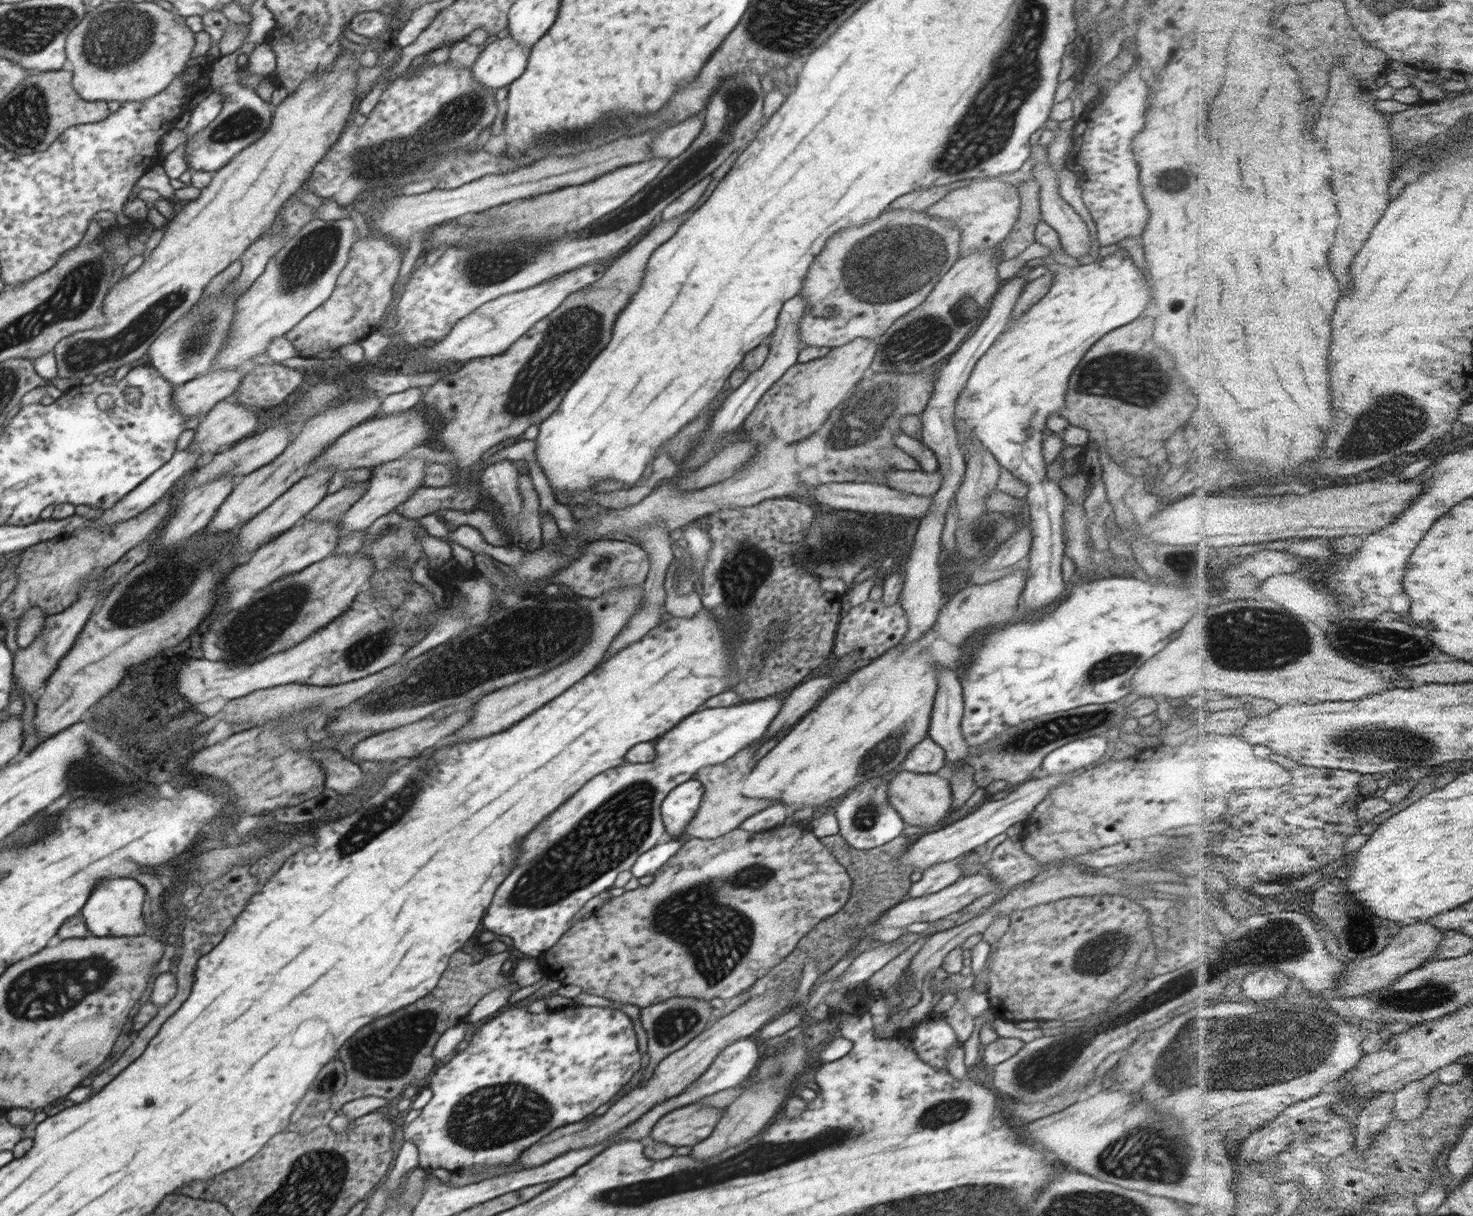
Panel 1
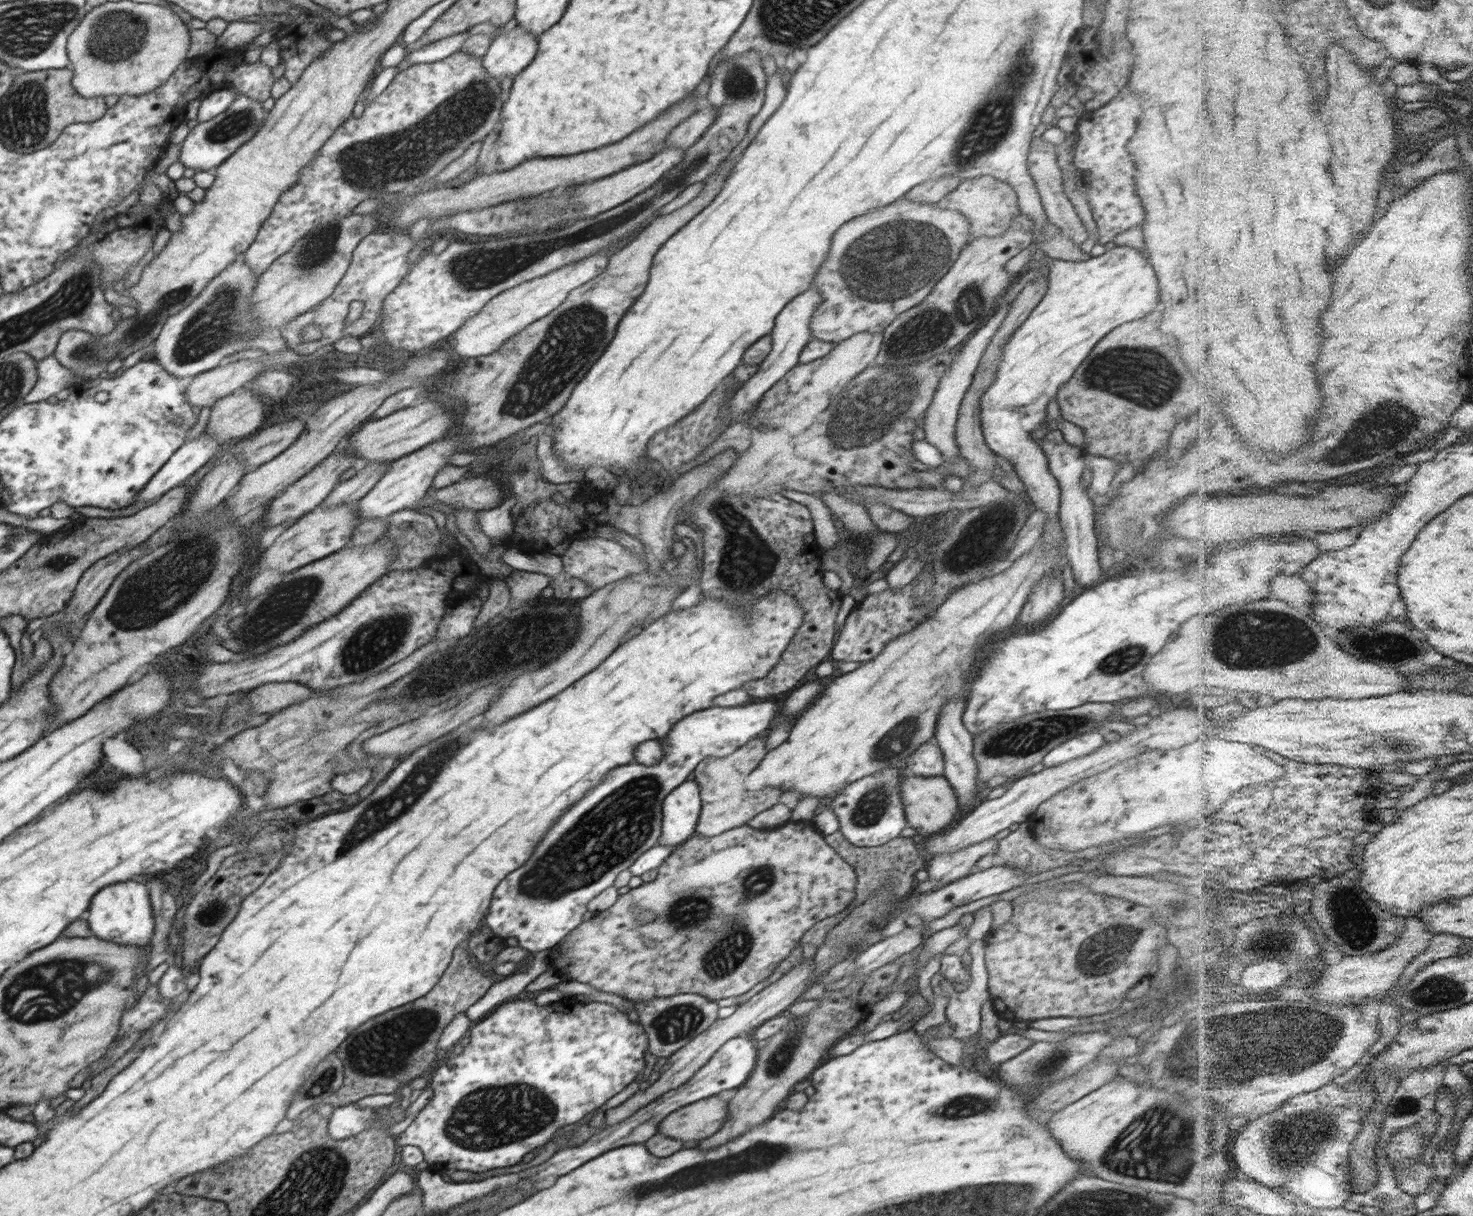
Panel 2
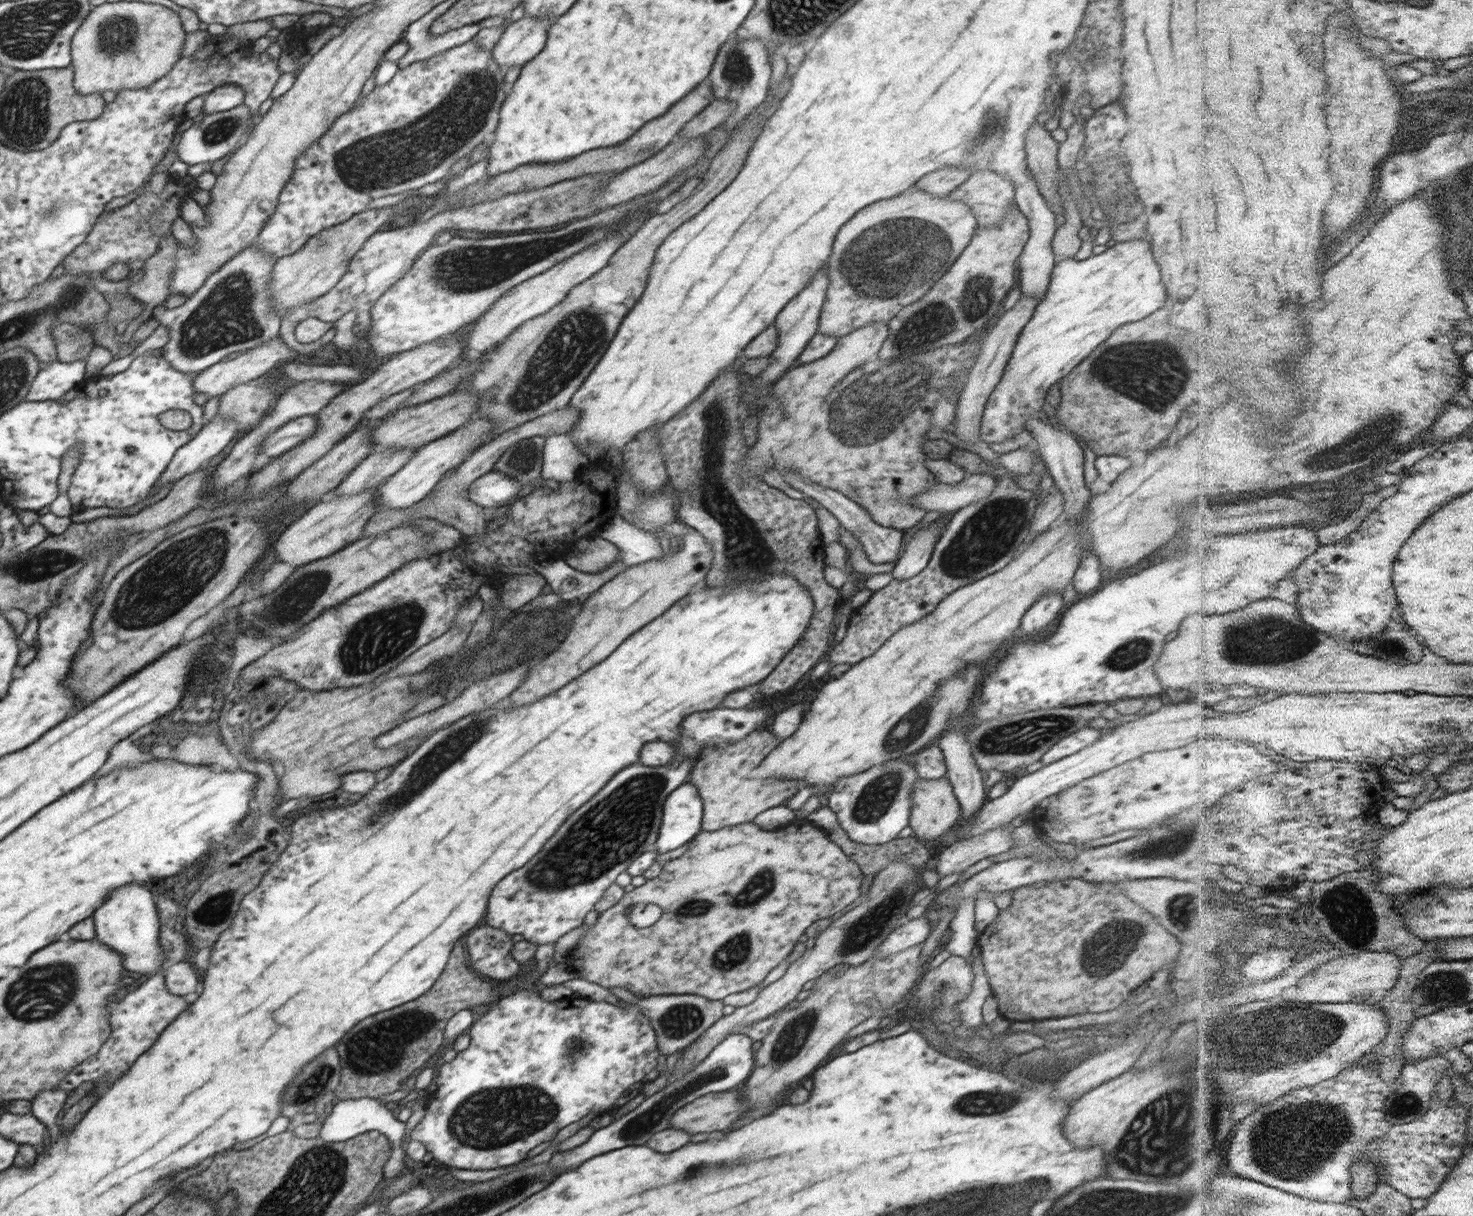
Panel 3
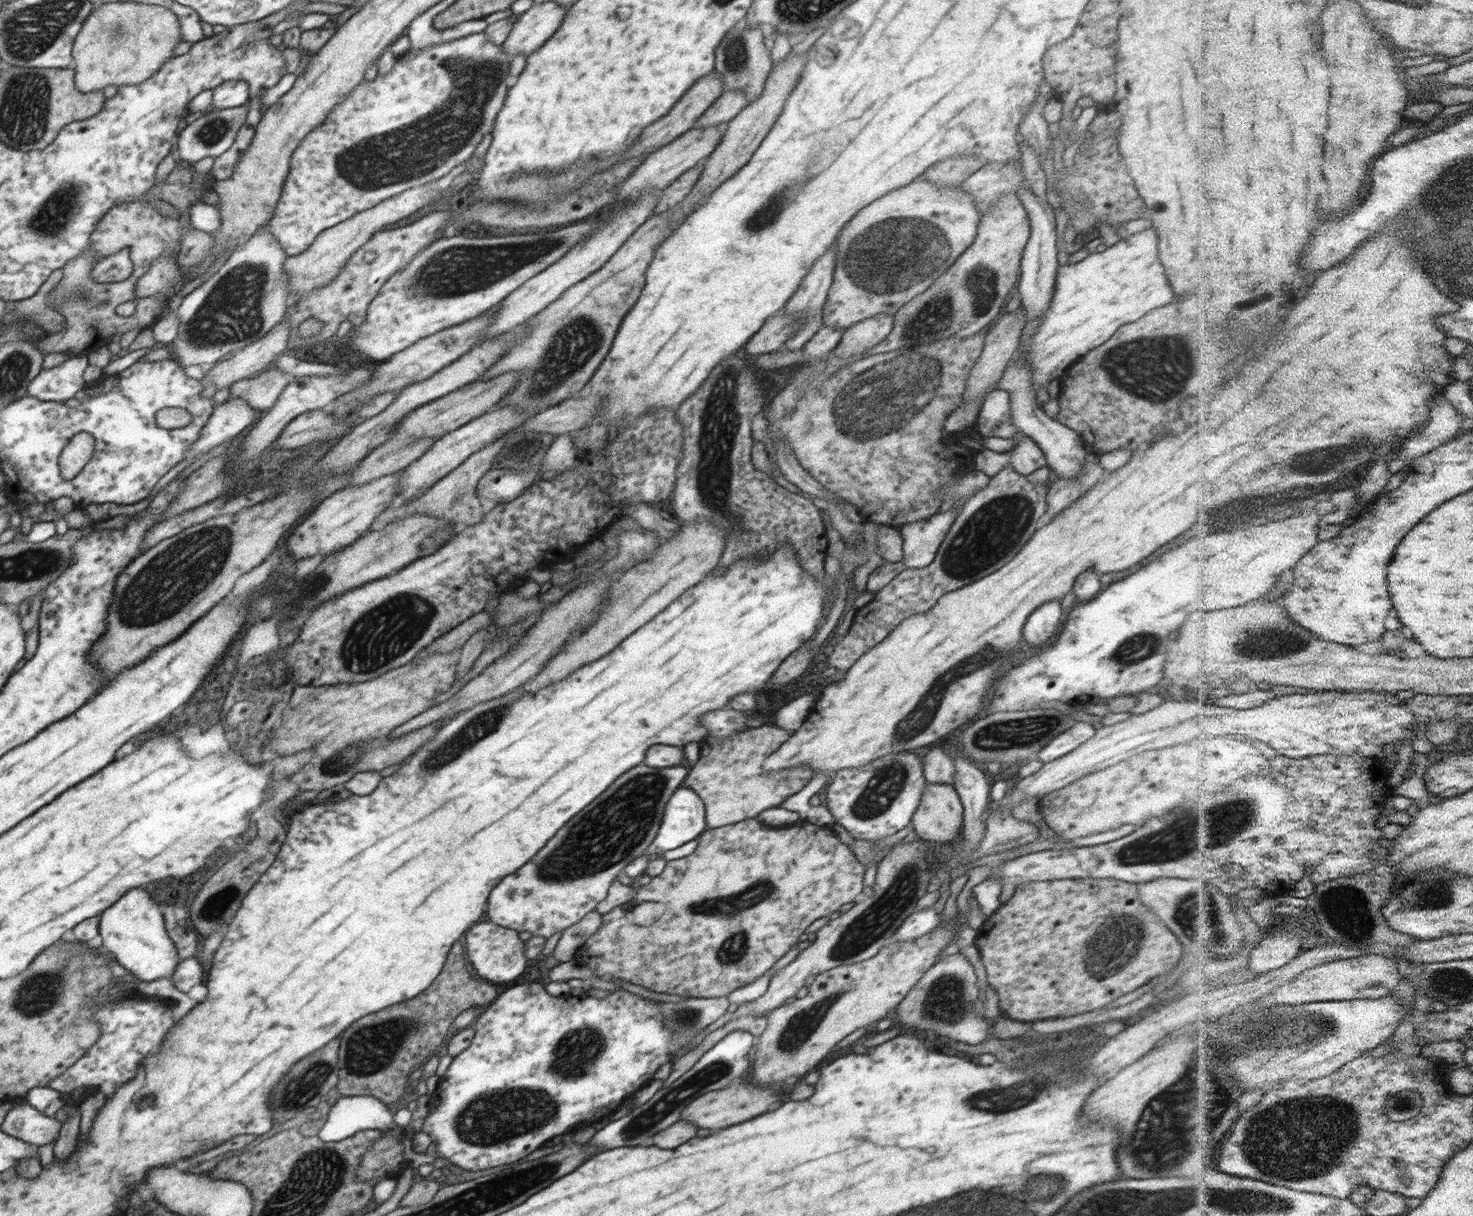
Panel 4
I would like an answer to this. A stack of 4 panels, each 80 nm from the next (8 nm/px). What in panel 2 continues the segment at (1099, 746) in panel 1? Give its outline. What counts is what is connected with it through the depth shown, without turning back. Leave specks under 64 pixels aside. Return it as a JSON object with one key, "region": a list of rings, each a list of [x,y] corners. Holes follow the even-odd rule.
{"region":[[[1093,730],[1086,734],[1081,734],[1074,738],[1070,738],[1053,748],[1041,762],[1044,767],[1056,767],[1064,764],[1073,758],[1080,758],[1087,754],[1092,754],[1093,750],[1098,750],[1099,746],[1104,744],[1103,731]]]}

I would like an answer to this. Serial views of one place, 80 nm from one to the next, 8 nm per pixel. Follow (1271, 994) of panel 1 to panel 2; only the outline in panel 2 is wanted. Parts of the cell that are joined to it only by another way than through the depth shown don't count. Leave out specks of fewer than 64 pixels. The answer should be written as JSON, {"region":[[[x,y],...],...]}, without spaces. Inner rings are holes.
{"region":[[[1267,958],[1265,962],[1256,965],[1250,965],[1242,970],[1243,989],[1265,995],[1268,991],[1274,991],[1275,988],[1286,986],[1290,979],[1289,961],[1284,962],[1275,958]]]}

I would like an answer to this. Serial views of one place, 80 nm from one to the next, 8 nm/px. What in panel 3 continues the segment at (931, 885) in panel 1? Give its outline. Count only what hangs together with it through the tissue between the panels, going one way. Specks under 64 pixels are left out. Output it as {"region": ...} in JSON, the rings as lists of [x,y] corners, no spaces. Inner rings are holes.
{"region":[[[1003,824],[994,830],[964,838],[948,846],[938,856],[935,871],[942,877],[956,872],[963,874],[965,869],[974,866],[982,858],[1008,851],[1013,845],[1013,838],[1006,826],[1008,825]]]}

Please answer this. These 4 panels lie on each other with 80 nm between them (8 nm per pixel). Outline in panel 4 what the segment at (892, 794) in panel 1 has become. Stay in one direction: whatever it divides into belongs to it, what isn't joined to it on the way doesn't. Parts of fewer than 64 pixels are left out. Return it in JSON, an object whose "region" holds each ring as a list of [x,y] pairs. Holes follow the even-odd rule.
{"region":[[[928,783],[911,818],[919,839],[954,840],[963,826],[963,806],[953,785]]]}

